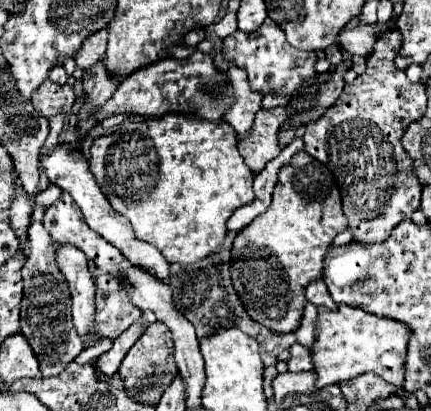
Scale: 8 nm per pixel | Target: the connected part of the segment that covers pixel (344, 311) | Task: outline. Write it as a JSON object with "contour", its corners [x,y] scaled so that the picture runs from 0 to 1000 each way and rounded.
{"contour":[[[787,742],[777,762],[759,747],[740,747],[735,835],[722,844],[735,942],[745,946],[759,937],[777,937],[787,927],[805,927],[842,908],[870,908],[912,942],[935,942],[940,864],[954,815],[958,810],[949,805],[949,796],[940,796],[940,786],[898,771],[875,771],[828,747]]]}

